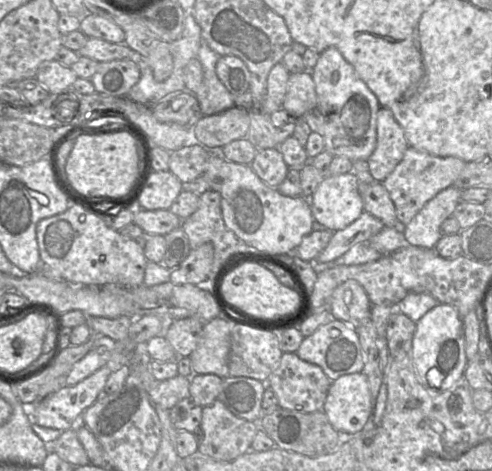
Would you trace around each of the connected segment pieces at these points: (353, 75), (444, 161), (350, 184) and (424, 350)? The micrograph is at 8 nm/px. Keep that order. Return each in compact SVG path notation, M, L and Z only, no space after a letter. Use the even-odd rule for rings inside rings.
M330 47L320 53L311 71L317 95L316 108L323 116L322 137L325 151L352 161L367 160L376 147L377 114L381 107L375 94L342 53Z
M409 146L402 160L381 182L394 203L399 228L409 223L436 194L454 184L465 165L466 162L460 158L438 157Z
M352 172L326 176L309 202L314 220L331 232L346 228L364 212L359 181Z
M440 303L416 322L411 359L417 376L425 388L431 387L426 378L426 374L431 368L437 368L444 374L444 380L441 386L437 388L439 391L448 390L463 382L468 359L465 353L463 317L460 316L455 307Z

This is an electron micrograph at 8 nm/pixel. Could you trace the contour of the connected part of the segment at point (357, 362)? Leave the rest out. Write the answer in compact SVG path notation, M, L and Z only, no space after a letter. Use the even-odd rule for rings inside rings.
M338 319L329 321L305 337L295 353L301 359L320 366L331 381L343 375L362 372L365 365L357 330Z

